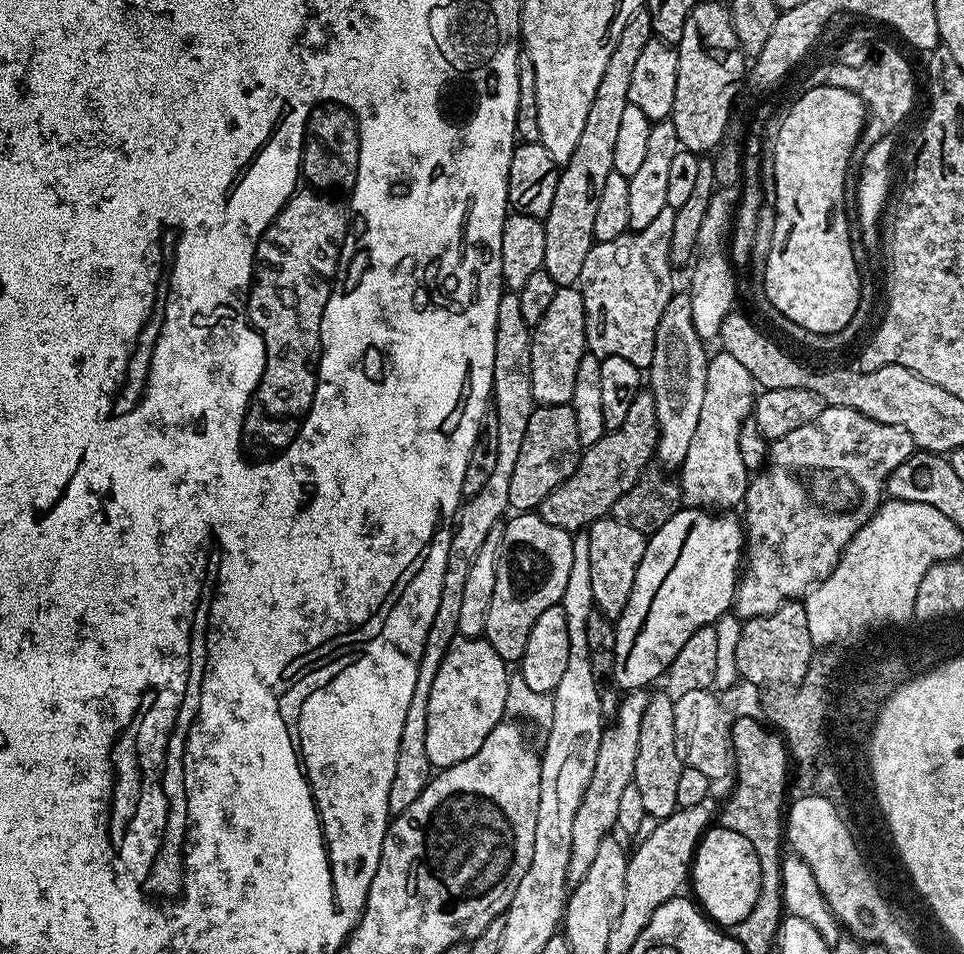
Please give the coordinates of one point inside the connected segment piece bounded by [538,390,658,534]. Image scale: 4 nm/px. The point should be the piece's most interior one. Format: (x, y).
(606, 469)

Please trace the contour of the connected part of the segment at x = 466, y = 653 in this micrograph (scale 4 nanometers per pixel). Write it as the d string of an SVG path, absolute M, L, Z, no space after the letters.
M460 636L452 641L451 646L446 650L446 654L442 658L442 664L438 666L438 674L434 677L434 686L430 686L430 702L426 705L426 758L429 765L433 769L443 770L452 768L458 762L464 762L466 758L470 758L482 750L482 742L486 742L486 738L490 734L490 730L494 730L494 726L498 726L506 716L506 694L508 693L508 677L510 675L509 665L494 650L494 646L490 646L490 642L483 638L474 636Z

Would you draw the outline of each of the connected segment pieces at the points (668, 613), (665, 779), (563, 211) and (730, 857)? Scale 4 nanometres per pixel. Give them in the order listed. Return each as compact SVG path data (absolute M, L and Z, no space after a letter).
M681 507L670 518L670 522L666 522L666 526L662 526L656 532L651 533L647 537L648 545L642 554L642 562L638 566L638 574L634 578L634 590L630 590L630 602L626 602L626 610L622 610L619 620L615 621L616 625L616 641L614 642L614 666L612 667L612 680L615 687L620 690L644 690L652 684L656 679L663 677L668 671L668 667L674 662L674 658L678 658L678 650L682 650L682 646L686 646L686 638L690 638L690 634L694 634L694 630L699 628L707 628L715 625L716 621L722 616L729 615L730 609L733 607L736 598L736 585L738 577L742 572L742 557L745 555L744 546L744 529L741 521L732 517L732 514L717 514L712 510L703 508Z
M667 691L652 692L646 702L646 710L642 714L642 726L638 730L638 758L634 758L634 774L632 783L638 788L639 795L645 807L646 815L653 815L658 821L665 820L678 810L678 774L682 774L684 762L678 758L676 735L674 734L674 706L676 701Z
M646 10L635 12L630 22L622 26L622 34L618 34L614 54L610 54L610 62L606 62L606 74L602 74L602 82L598 82L594 102L590 102L586 126L582 126L578 146L574 146L570 162L560 168L558 190L554 190L554 203L550 206L550 214L543 219L546 230L543 271L548 272L558 286L572 286L579 281L582 265L586 263L586 254L590 254L592 249L594 213L598 211L598 198L602 194L603 184L606 183L606 174L610 174L614 166L614 141L618 139L618 121L622 119L622 110L626 110L628 105L630 78L646 42L653 39L650 14Z
M709 827L700 837L692 857L690 888L691 884L696 891L695 899L709 920L720 926L742 922L742 918L754 910L760 889L760 867L754 846L750 846L742 834L734 834L734 830Z

